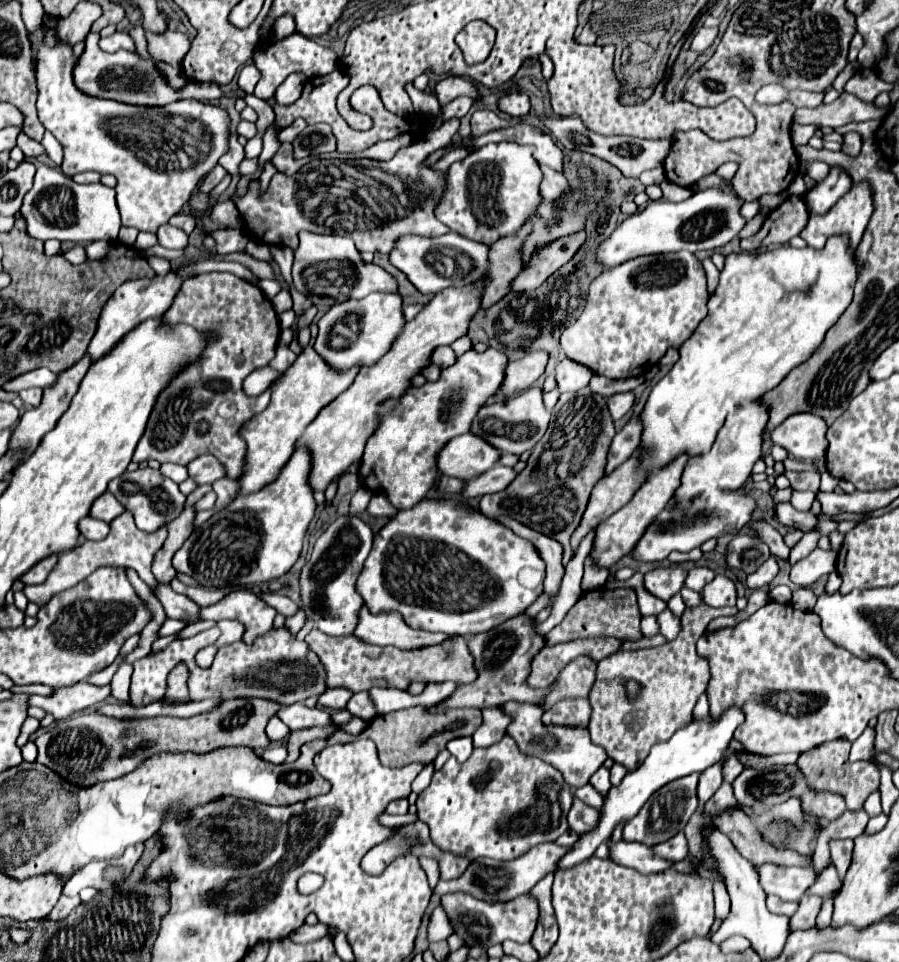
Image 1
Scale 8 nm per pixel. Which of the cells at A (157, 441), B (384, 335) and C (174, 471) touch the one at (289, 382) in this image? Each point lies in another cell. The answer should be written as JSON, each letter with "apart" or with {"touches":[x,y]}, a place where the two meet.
{"A":{"touches":[243,437]},"B":{"touches":[329,363]},"C":"apart"}

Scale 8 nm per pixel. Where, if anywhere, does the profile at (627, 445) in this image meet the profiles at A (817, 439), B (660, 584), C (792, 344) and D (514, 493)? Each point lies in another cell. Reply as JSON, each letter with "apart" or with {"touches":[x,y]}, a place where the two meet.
{"A":"apart","B":"apart","C":{"touches":[642,430]},"D":{"touches":[608,453]}}

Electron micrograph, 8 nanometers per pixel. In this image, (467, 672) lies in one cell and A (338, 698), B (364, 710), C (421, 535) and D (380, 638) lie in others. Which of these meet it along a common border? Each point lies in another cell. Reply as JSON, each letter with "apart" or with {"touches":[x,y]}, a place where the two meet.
{"A":{"touches":[348,689]},"B":{"touches":[360,691]},"C":{"touches":[459,635]},"D":{"touches":[395,645]}}

